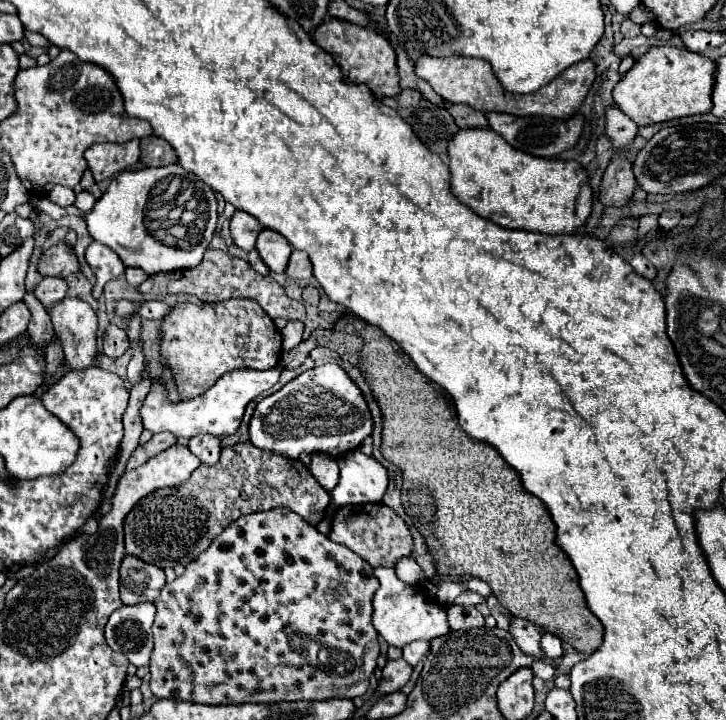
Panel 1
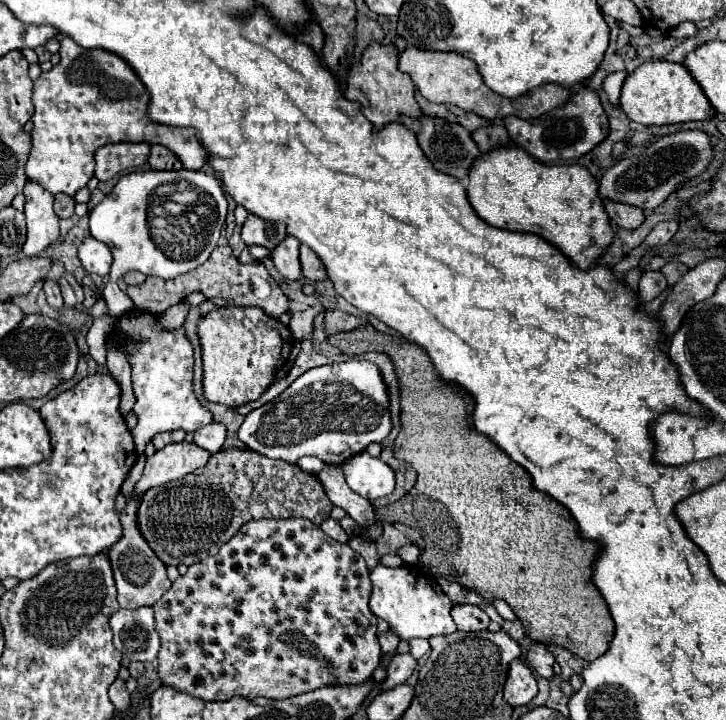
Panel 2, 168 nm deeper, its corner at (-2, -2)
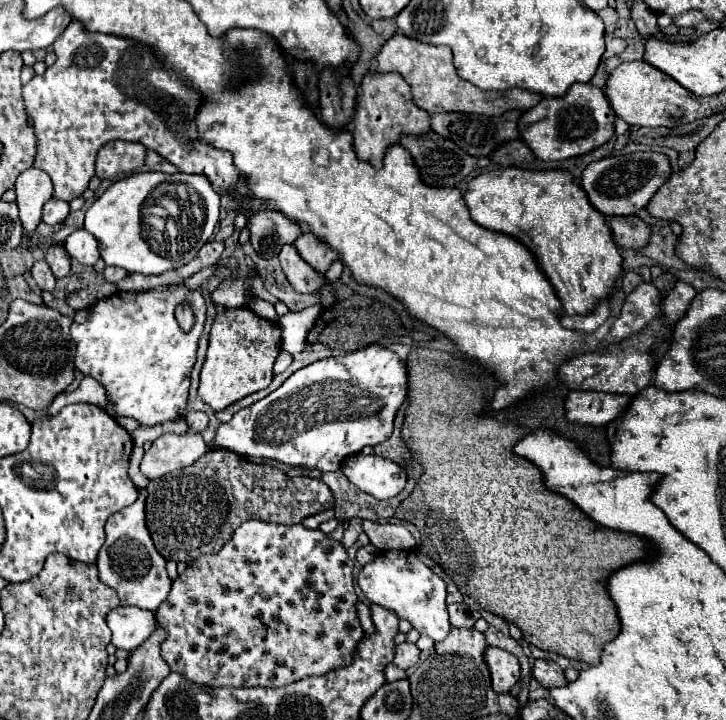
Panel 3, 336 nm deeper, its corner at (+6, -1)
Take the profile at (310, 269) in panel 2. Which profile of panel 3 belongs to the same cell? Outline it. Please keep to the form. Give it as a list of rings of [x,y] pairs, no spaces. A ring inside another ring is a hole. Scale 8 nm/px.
[[[302,234],[294,240],[294,246],[298,250],[298,254],[318,272],[326,272],[330,268],[330,264],[338,258],[336,252],[332,252],[332,248],[328,248],[322,240],[316,240],[316,236],[312,234]]]

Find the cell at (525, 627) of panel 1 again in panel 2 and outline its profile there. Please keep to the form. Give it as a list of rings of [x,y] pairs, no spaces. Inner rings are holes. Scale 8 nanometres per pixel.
[[[530,643],[528,651],[526,651],[526,661],[528,665],[544,679],[550,679],[554,675],[552,671],[552,663],[554,663],[554,655],[548,649],[546,643]]]

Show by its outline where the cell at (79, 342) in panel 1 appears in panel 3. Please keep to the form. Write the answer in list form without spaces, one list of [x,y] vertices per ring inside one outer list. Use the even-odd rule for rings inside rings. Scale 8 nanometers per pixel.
[[[50,244],[48,250],[46,250],[46,262],[50,264],[54,276],[60,280],[60,278],[66,278],[70,274],[70,256],[68,252],[64,250],[62,244]]]

